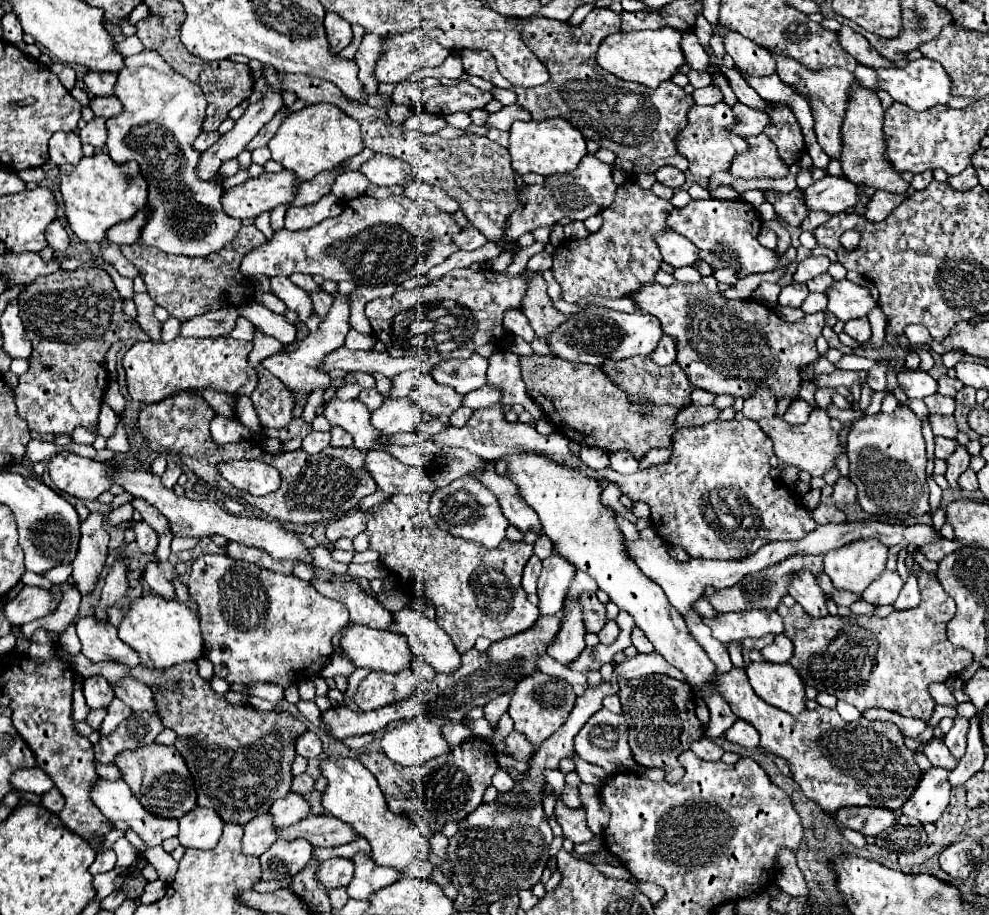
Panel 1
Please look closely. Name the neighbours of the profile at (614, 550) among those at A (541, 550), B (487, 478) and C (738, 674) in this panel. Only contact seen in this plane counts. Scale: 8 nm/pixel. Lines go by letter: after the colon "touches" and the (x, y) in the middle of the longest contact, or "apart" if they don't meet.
A: touches (550, 540)
B: touches (519, 493)
C: touches (707, 682)

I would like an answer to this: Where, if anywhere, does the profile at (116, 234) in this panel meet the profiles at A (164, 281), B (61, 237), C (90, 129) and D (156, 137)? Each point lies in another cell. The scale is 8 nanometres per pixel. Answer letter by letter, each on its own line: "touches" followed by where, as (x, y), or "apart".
A: touches (128, 244)
B: apart
C: apart
D: touches (143, 223)

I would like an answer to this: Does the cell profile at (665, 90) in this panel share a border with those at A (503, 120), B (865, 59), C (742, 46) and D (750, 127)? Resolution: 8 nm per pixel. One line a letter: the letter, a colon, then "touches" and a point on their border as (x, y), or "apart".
A: touches (524, 108)
B: apart
C: apart
D: apart

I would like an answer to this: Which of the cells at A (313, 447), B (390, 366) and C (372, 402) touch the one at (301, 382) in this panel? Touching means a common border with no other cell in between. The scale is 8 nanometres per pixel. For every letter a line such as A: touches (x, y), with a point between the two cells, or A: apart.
A: apart
B: touches (326, 357)
C: apart

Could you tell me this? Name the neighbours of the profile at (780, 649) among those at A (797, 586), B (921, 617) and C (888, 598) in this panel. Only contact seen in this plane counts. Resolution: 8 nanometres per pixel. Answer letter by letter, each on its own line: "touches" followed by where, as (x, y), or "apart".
A: apart
B: touches (792, 645)
C: apart

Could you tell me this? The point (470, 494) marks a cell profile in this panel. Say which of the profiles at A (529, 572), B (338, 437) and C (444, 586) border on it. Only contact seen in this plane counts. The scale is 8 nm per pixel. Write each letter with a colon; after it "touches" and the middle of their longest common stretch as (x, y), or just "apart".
A: apart
B: apart
C: touches (455, 536)

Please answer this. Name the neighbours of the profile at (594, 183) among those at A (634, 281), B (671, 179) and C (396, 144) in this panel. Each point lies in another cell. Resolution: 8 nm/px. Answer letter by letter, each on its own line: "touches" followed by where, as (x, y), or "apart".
A: touches (611, 202)
B: apart
C: touches (510, 215)

